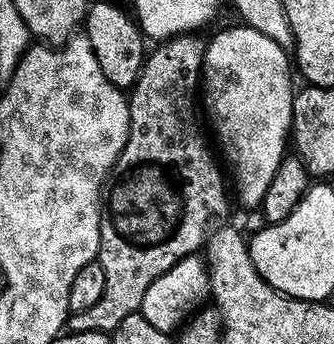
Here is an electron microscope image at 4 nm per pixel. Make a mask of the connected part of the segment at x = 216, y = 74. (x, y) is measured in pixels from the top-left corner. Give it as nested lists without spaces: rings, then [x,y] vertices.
[[[247,26],[228,28],[220,32],[211,41],[207,41],[204,49],[204,67],[202,69],[202,108],[208,111],[208,120],[216,131],[216,140],[220,143],[219,155],[224,155],[223,163],[228,163],[227,171],[230,180],[236,183],[234,196],[240,199],[239,207],[244,210],[259,209],[266,196],[266,189],[274,174],[278,174],[278,166],[284,161],[286,149],[290,144],[292,126],[292,76],[288,73],[290,56],[285,48],[278,46],[265,34]]]

